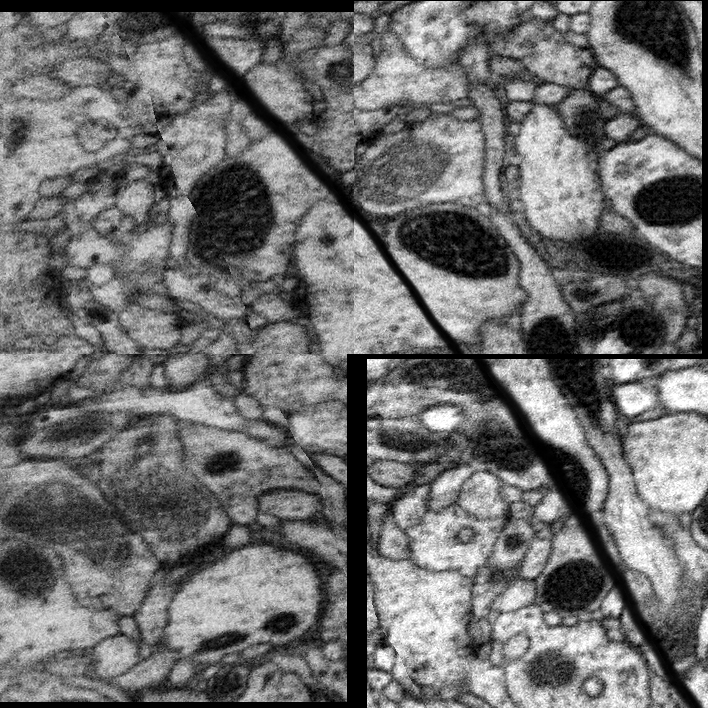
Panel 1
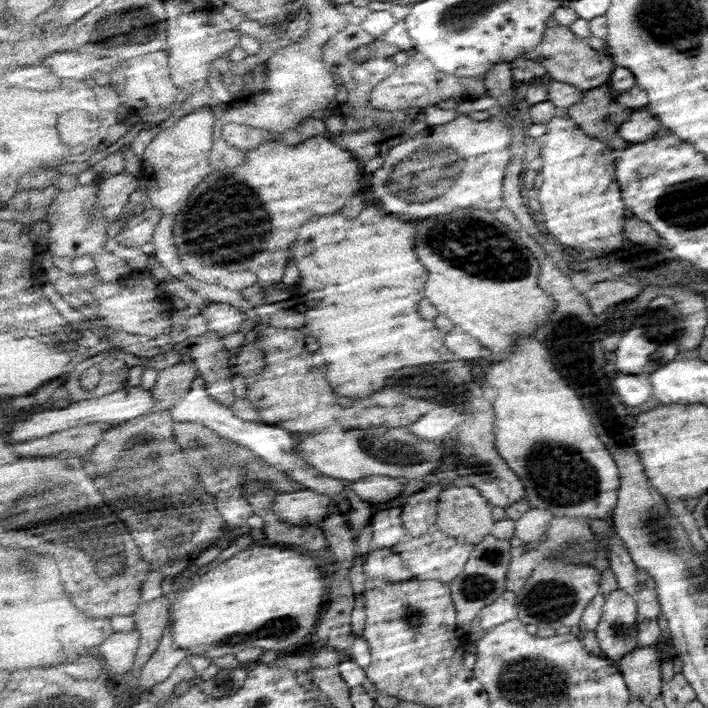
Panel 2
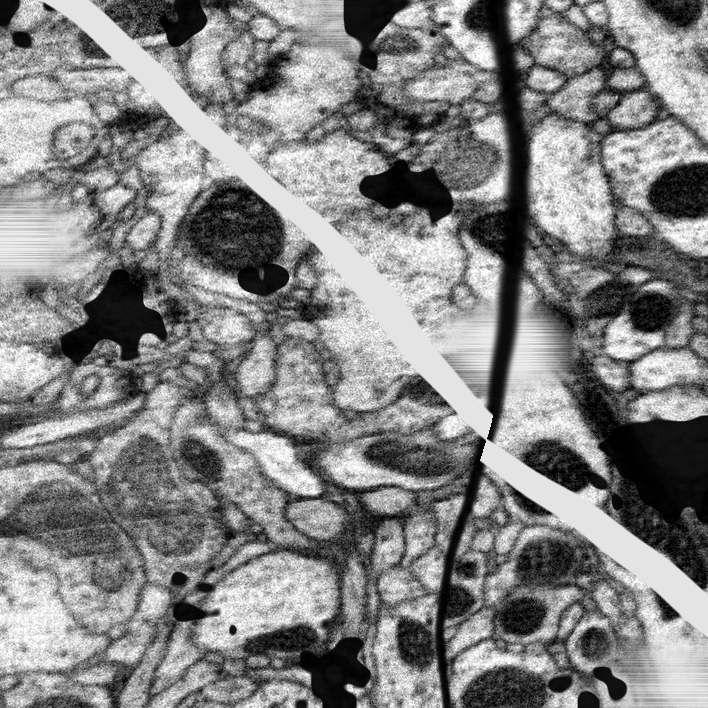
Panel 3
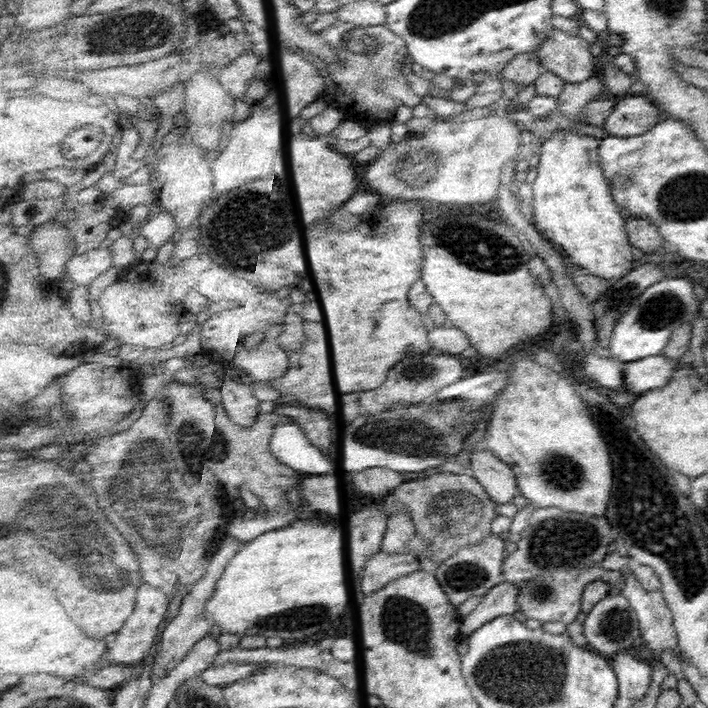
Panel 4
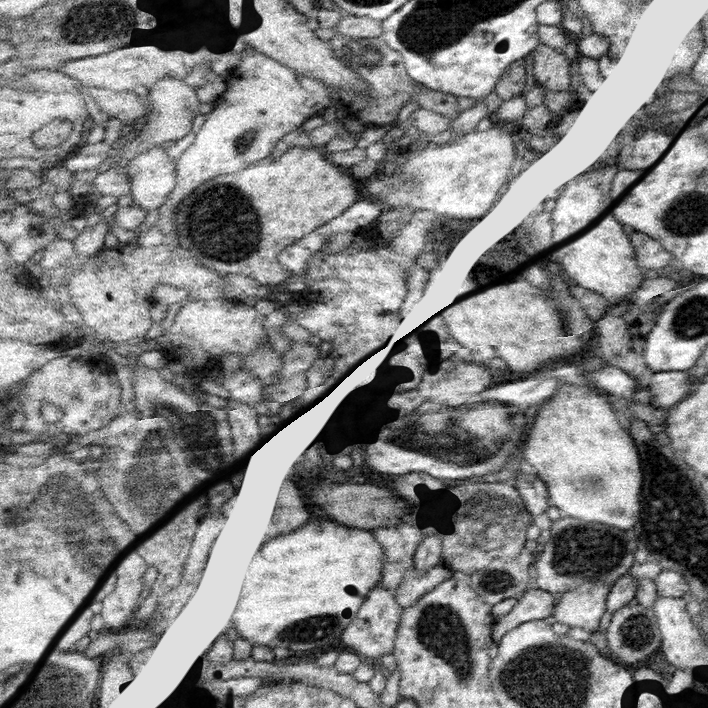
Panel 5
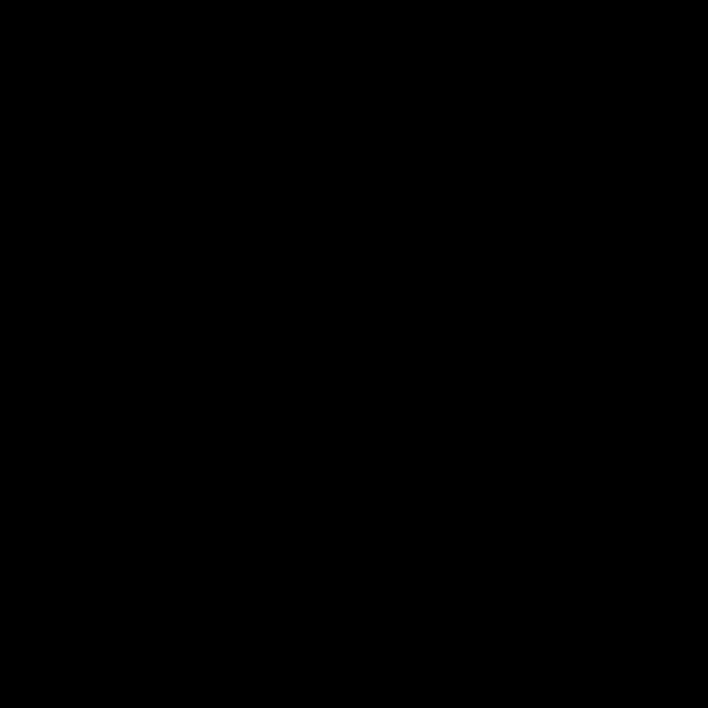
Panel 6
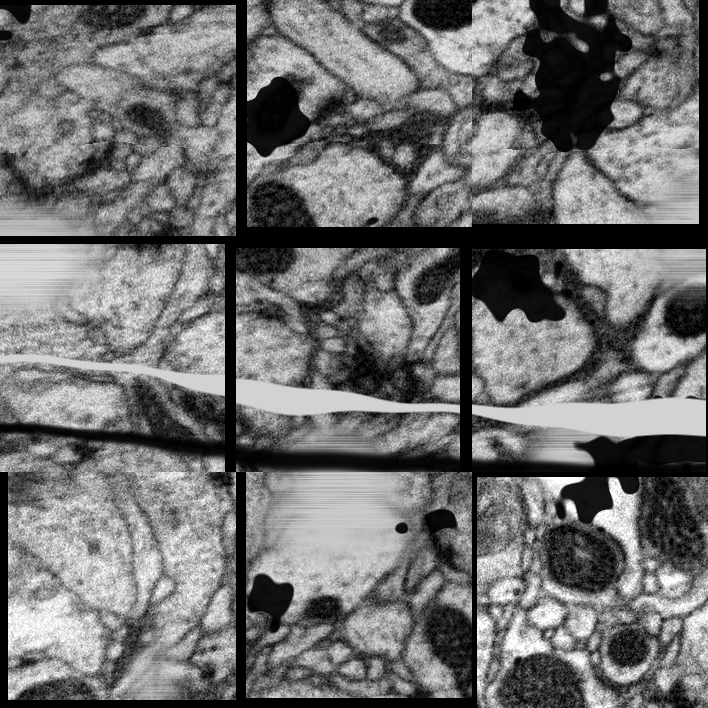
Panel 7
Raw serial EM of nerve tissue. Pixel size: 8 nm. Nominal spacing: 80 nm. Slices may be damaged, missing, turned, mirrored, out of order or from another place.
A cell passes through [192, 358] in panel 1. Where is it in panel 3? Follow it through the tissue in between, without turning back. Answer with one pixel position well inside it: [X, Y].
[178, 522]

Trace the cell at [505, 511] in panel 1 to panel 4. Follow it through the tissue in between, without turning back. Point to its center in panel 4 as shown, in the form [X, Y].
[453, 511]

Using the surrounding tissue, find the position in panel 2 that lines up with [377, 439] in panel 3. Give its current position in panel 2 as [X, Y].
[371, 430]

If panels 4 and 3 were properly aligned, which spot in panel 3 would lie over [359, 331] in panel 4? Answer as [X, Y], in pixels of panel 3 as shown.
[375, 350]

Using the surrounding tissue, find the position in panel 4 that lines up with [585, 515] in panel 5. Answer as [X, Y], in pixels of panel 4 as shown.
[556, 505]

